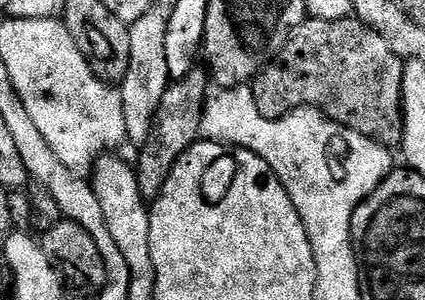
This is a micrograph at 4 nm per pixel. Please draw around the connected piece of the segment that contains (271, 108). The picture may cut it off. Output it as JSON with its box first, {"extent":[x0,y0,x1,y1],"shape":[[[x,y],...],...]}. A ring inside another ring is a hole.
{"extent":[250,17,405,149],"shape":[[[310,17],[304,18],[298,27],[294,28],[288,34],[287,44],[280,49],[279,52],[264,66],[263,70],[255,76],[250,84],[251,92],[255,95],[255,104],[257,109],[267,119],[282,119],[284,115],[288,115],[291,111],[296,111],[298,107],[315,107],[328,119],[332,119],[335,123],[340,123],[343,127],[353,129],[357,133],[361,133],[365,137],[369,137],[373,141],[377,141],[382,147],[395,149],[402,144],[403,141],[403,64],[405,60],[403,56],[393,53],[393,49],[389,49],[389,41],[385,41],[385,37],[381,37],[373,30],[367,27],[357,17],[348,17],[338,19],[337,21],[321,21]]]}

